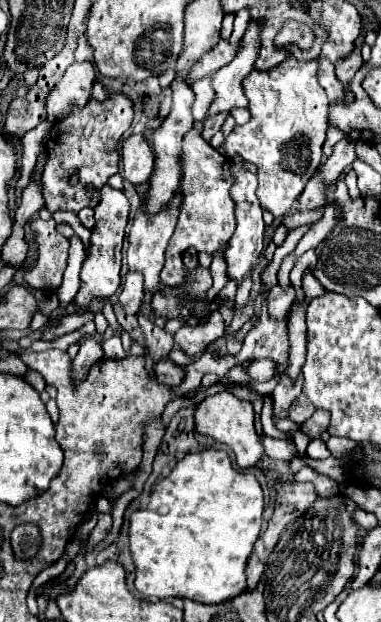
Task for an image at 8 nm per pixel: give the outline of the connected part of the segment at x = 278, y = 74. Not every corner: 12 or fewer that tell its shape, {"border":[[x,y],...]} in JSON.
{"border":[[291,53],[245,77],[251,119],[219,153],[291,211],[321,163],[329,97]]}

